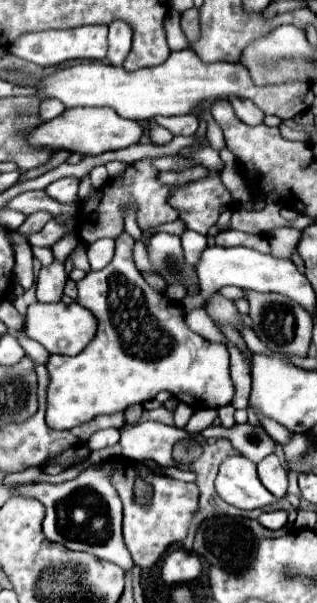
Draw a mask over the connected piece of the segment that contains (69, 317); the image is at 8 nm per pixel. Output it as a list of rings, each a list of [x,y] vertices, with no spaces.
[[[35,302],[29,306],[29,312],[25,316],[25,334],[43,344],[49,350],[49,354],[77,356],[95,338],[95,332],[97,332],[97,318],[93,316],[91,310],[83,308],[77,302],[73,302],[71,306],[65,306],[63,302],[57,304]]]

